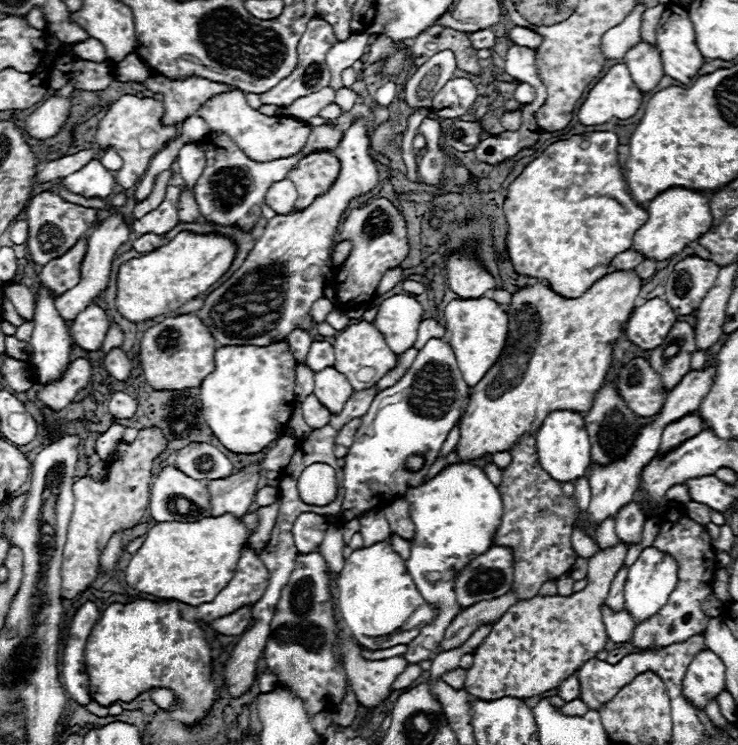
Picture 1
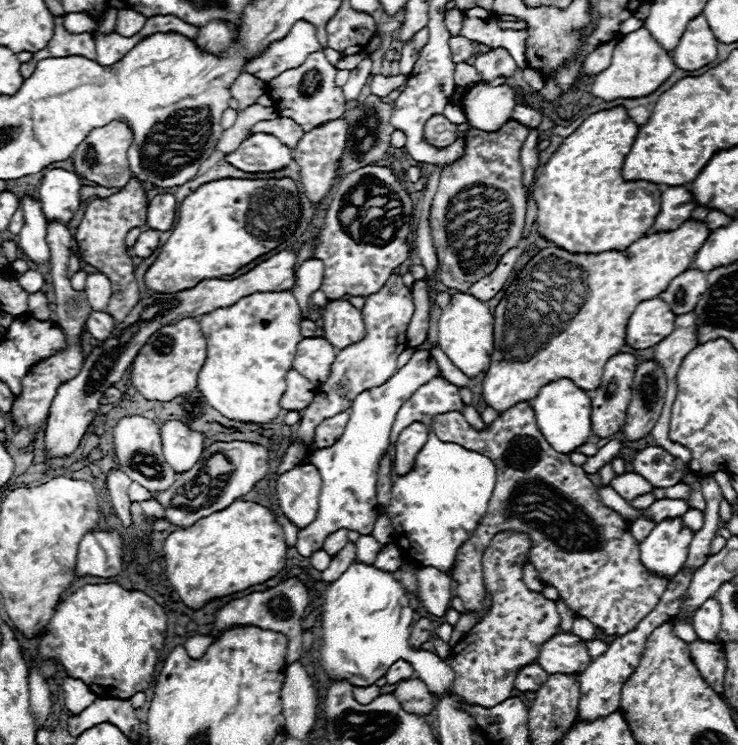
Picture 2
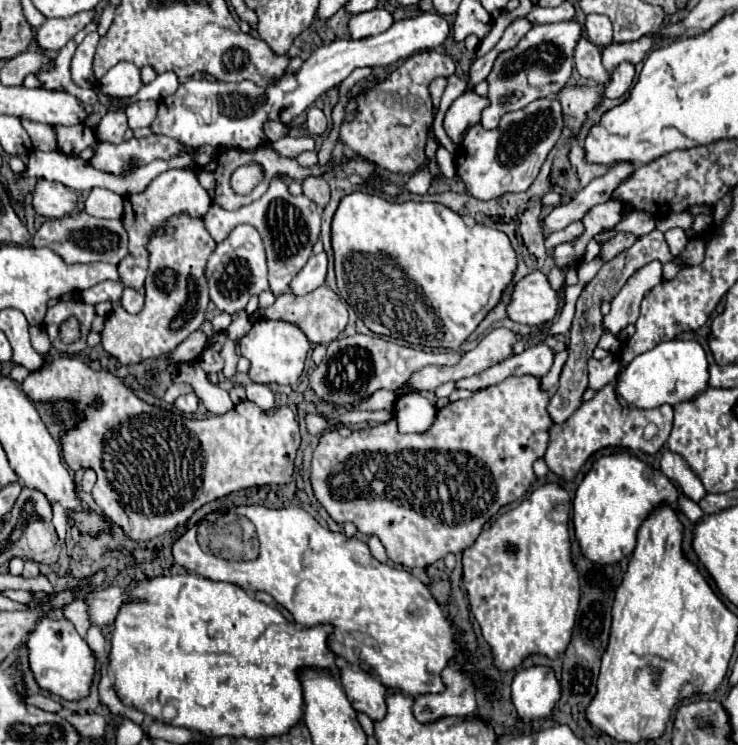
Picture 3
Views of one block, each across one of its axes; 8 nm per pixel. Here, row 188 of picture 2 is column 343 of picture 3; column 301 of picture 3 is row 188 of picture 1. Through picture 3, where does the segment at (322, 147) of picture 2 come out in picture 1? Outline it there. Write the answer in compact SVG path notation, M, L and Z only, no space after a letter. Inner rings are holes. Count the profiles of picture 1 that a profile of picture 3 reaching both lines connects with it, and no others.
M314 152L300 160L300 164L288 174L298 190L298 208L306 208L316 196L324 194L336 180L340 164L332 152Z

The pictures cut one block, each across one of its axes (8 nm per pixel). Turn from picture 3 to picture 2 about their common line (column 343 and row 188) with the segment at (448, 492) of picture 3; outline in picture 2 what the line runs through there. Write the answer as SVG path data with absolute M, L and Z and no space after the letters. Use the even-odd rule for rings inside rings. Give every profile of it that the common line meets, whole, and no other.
M516 120L498 132L482 132L468 124L462 160L446 166L430 208L430 228L438 254L438 276L448 288L466 292L474 282L494 272L500 258L522 238L526 192L522 186L520 148L528 128Z

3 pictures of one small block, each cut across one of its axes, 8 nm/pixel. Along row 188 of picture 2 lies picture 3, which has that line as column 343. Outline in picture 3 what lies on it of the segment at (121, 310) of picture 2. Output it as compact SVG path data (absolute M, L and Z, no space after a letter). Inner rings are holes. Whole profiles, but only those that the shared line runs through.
M418 52L392 70L382 82L356 96L356 114L350 122L342 122L340 140L358 156L382 166L394 174L412 174L426 164L424 142L432 126L432 100L428 84L438 76L454 74L456 66L450 56L440 52Z

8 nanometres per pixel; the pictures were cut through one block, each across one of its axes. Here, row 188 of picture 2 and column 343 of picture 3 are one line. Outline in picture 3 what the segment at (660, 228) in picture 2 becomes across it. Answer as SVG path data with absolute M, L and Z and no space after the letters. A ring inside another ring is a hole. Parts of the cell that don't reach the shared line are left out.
M342 666L340 668L342 688L354 706L354 710L368 714L372 720L380 720L386 714L386 688L362 668Z

